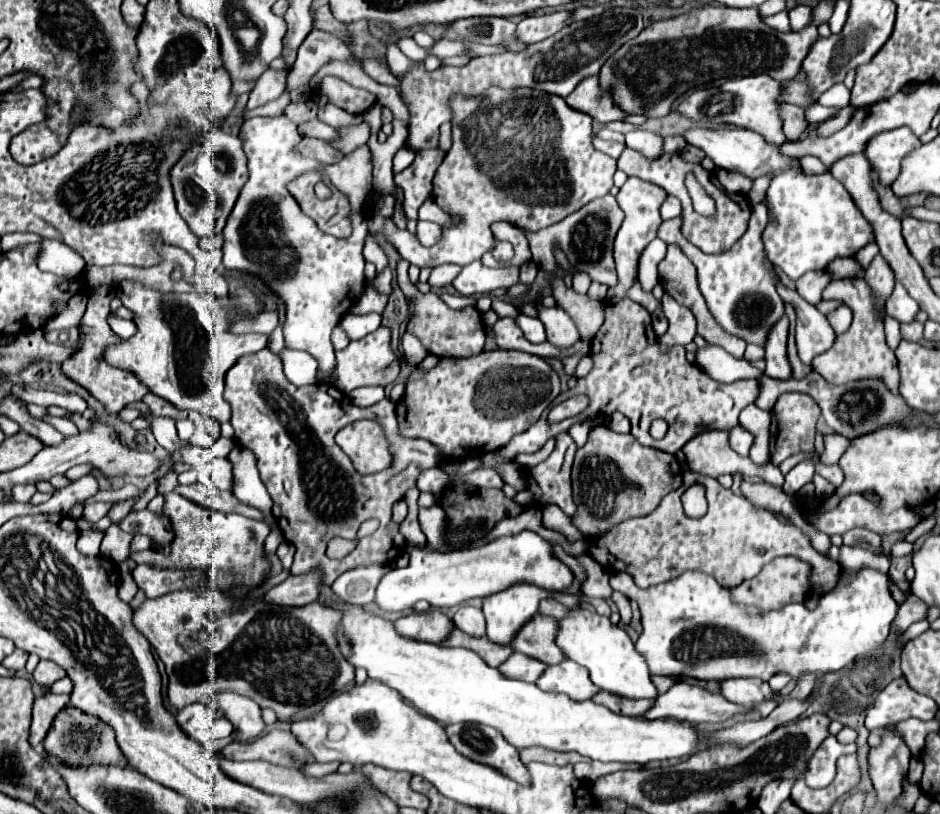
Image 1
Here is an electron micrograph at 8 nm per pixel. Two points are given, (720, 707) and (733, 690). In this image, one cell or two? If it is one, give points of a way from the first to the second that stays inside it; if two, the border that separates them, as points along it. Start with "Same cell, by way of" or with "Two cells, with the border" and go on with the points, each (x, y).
Two cells, with the border (720, 693), (723, 697), (725, 697), (725, 699), (728, 699), (733, 703), (738, 703), (740, 706), (750, 707), (751, 709), (754, 709)

